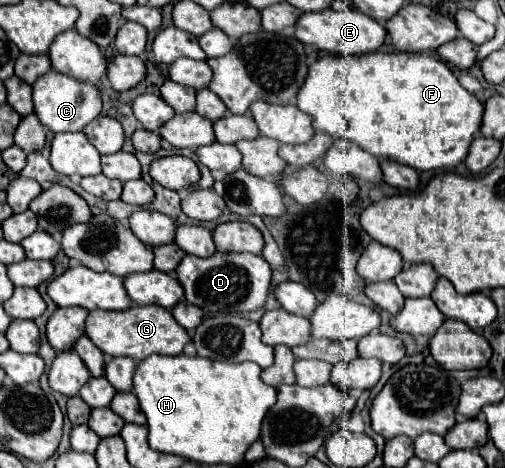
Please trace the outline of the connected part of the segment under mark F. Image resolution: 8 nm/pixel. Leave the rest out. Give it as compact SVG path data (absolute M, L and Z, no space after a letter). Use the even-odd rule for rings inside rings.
M371 52L359 56L327 54L309 66L305 84L297 92L297 108L313 118L313 128L317 132L353 140L377 158L395 160L415 170L453 168L463 162L483 118L483 104L457 82L443 60L425 52Z

